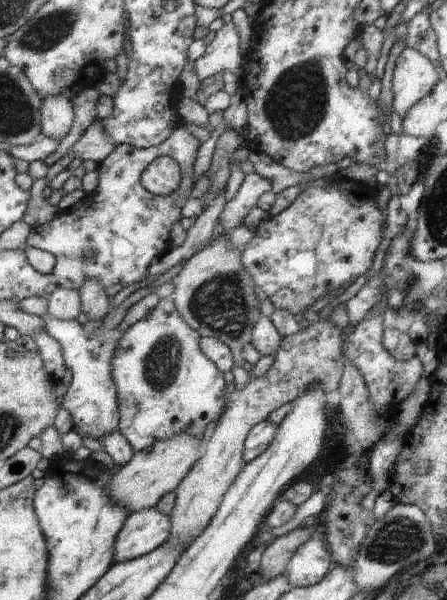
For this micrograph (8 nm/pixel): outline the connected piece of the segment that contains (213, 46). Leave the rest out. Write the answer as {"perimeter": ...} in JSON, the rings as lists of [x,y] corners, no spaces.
{"perimeter":[[[233,22],[227,23],[216,32],[203,58],[193,64],[193,72],[201,83],[211,76],[231,72],[234,75],[241,73],[241,34]]]}

